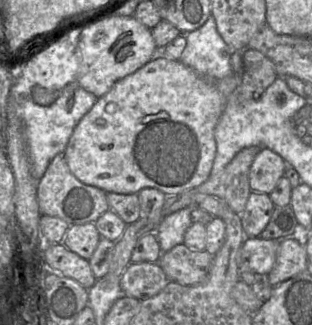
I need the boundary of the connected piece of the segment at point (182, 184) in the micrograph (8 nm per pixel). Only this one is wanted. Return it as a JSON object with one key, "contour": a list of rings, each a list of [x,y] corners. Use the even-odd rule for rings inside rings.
{"contour":[[[158,53],[142,68],[136,72],[118,80],[111,89],[103,96],[97,98],[92,108],[80,119],[74,127],[64,150],[64,157],[72,174],[81,182],[98,187],[105,192],[115,192],[119,194],[133,194],[146,187],[156,188],[166,196],[175,195],[196,188],[203,184],[208,177],[216,156],[217,146],[214,136],[215,127],[225,109],[228,96],[238,87],[239,75],[225,77],[223,79],[206,79],[199,75],[180,60],[170,60]]]}

